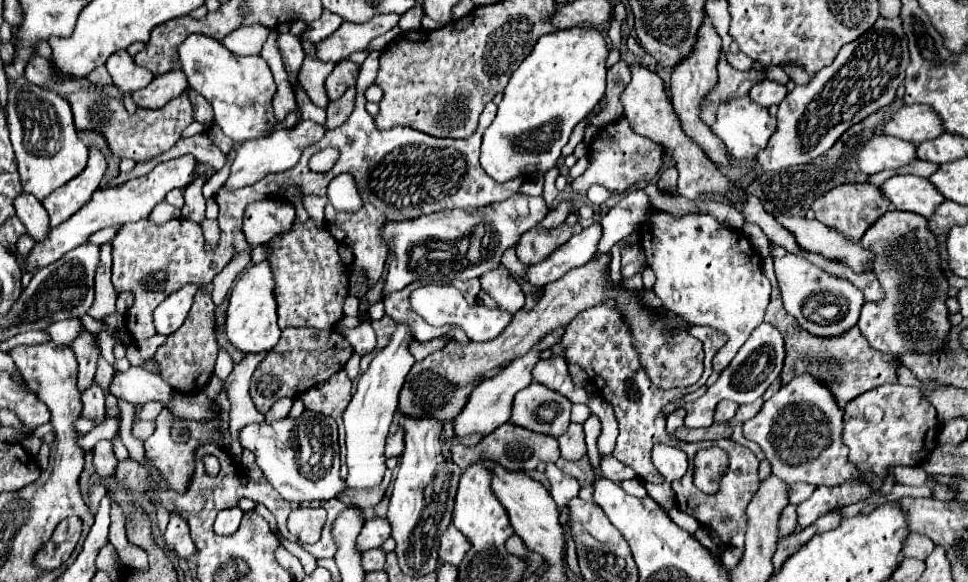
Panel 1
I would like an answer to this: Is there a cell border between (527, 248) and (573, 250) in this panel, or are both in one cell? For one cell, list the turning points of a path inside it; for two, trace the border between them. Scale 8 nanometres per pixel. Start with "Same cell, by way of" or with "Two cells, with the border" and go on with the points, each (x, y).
Two cells, with the border (528, 267), (531, 264), (545, 260), (547, 256), (550, 256), (557, 248), (566, 244), (567, 240), (570, 240), (580, 230)

